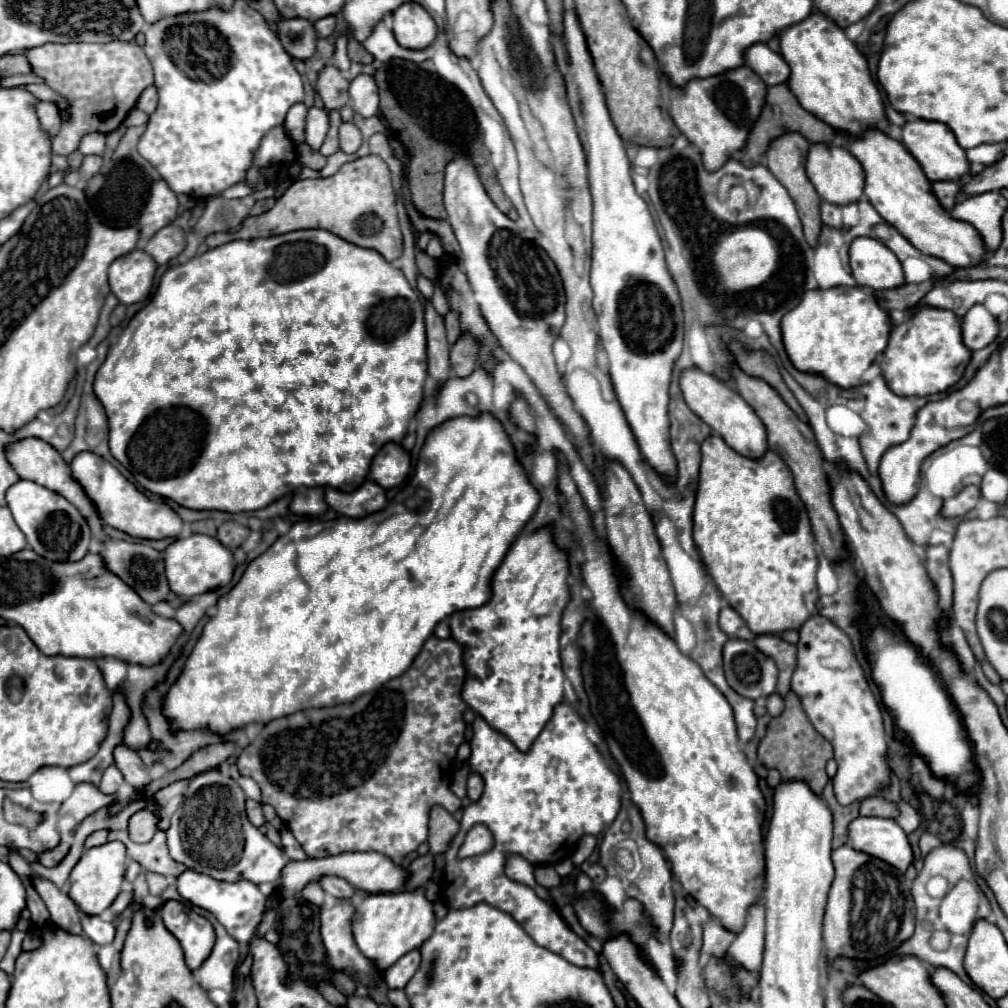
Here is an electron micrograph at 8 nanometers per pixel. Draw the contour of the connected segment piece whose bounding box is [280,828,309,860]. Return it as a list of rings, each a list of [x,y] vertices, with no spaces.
[[[282,828],[280,830],[280,833],[283,851],[289,858],[291,858],[290,860],[309,859],[309,857],[306,855],[306,853],[304,853],[304,850],[296,841],[290,830]]]

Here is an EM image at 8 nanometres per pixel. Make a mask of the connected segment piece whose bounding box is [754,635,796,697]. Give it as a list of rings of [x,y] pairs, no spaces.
[[[758,635],[754,639],[754,645],[778,663],[780,679],[778,679],[778,689],[776,691],[784,697],[790,689],[790,677],[792,677],[792,671],[796,667],[796,645],[784,641],[776,635]]]

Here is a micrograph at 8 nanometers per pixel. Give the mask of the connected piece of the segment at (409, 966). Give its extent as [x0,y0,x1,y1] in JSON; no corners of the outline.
[384,949,420,989]

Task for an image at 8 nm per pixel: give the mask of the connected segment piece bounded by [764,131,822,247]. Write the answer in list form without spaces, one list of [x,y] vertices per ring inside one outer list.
[[[792,131],[784,133],[770,143],[768,151],[764,153],[764,163],[774,173],[774,177],[788,189],[790,197],[794,199],[794,203],[798,207],[798,217],[804,225],[804,237],[814,247],[816,239],[818,239],[818,233],[820,233],[820,227],[822,227],[822,221],[820,221],[820,195],[816,193],[814,185],[808,181],[806,171],[804,171],[808,147],[810,147],[810,143],[800,133],[792,133]]]

